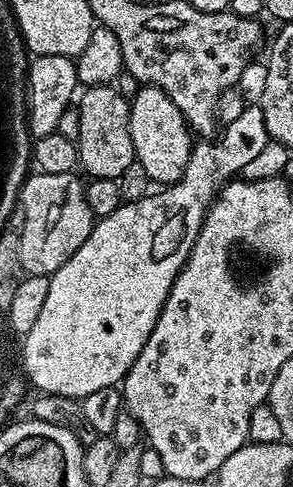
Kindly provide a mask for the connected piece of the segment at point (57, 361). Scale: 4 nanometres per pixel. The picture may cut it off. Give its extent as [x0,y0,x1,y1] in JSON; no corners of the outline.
[24,111,271,399]

